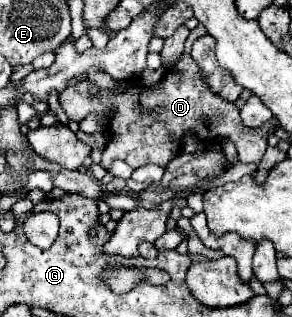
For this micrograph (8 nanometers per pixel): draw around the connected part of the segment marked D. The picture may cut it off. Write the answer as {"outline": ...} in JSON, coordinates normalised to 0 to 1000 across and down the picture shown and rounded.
{"outline":[[[675,79],[654,98],[654,110],[634,129],[634,161],[620,186],[572,224],[572,256],[558,249],[531,274],[490,274],[476,256],[401,256],[394,281],[339,281],[339,293],[312,306],[305,281],[318,281],[325,262],[291,249],[257,274],[229,274],[216,300],[202,300],[216,350],[250,382],[291,375],[305,356],[380,350],[366,394],[380,438],[366,445],[346,502],[346,521],[360,533],[373,533],[394,502],[435,508],[455,533],[497,514],[572,527],[572,514],[613,489],[634,420],[661,420],[675,438],[777,432],[798,445],[818,508],[832,514],[894,508],[914,470],[914,420],[928,413],[928,401],[921,394],[901,394],[887,407],[832,401],[812,338],[716,287],[716,274],[695,262],[695,243],[682,237],[668,192],[647,174],[661,129],[695,117],[702,104],[709,91],[695,79]]]}

